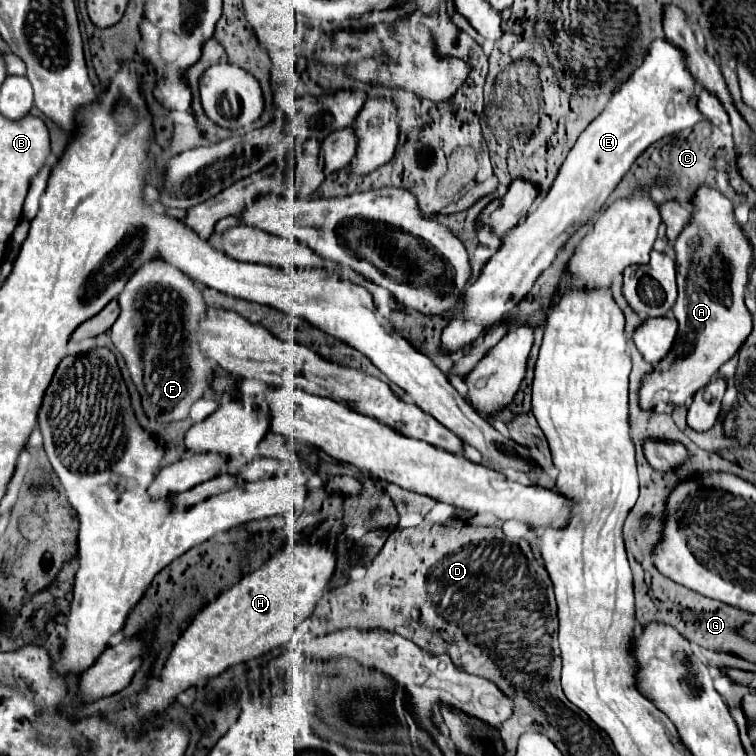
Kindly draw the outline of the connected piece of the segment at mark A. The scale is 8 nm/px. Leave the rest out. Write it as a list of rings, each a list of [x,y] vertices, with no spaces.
[[[701,186],[693,202],[699,212],[675,242],[679,298],[673,314],[679,330],[673,350],[641,378],[639,408],[645,412],[655,410],[659,402],[689,406],[693,394],[713,380],[721,362],[725,364],[751,332],[751,314],[743,302],[751,248],[733,220],[731,200],[711,186]]]

